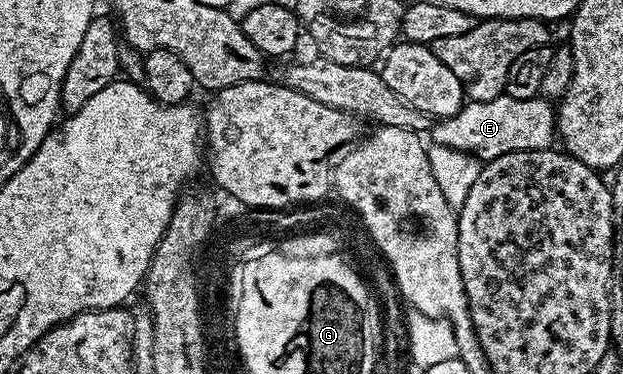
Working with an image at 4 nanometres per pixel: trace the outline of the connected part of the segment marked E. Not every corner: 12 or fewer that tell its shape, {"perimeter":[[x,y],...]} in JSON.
{"perimeter":[[543,97],[465,102],[430,139],[487,161],[545,150]]}

